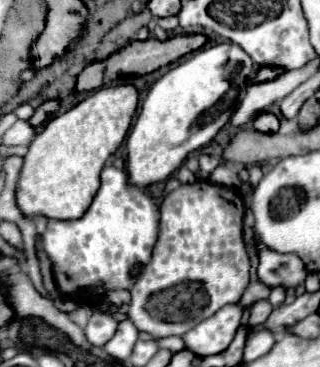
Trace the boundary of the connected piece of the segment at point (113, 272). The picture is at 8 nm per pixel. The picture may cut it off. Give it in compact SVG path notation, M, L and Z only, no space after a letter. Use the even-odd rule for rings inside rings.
M107 166L101 170L101 186L87 208L87 212L79 220L53 220L47 218L47 230L43 234L43 246L47 256L53 262L53 276L57 282L57 288L61 296L69 298L71 294L87 292L97 286L105 286L107 290L129 290L135 282L131 278L131 268L141 264L145 266L147 260L151 260L151 248L155 246L159 234L159 208L155 206L155 200L141 188L129 186L127 176L123 170Z

